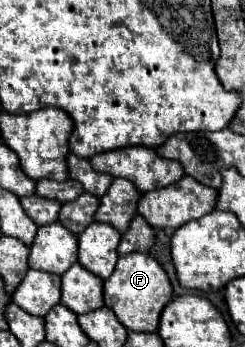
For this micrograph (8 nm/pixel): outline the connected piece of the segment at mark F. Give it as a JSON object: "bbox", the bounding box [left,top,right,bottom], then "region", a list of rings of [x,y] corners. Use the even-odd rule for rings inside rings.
{"bbox":[104,253,172,331],"region":[[[144,253],[122,255],[114,273],[104,281],[104,303],[130,331],[156,331],[160,313],[172,299],[172,285],[160,263]]]}

